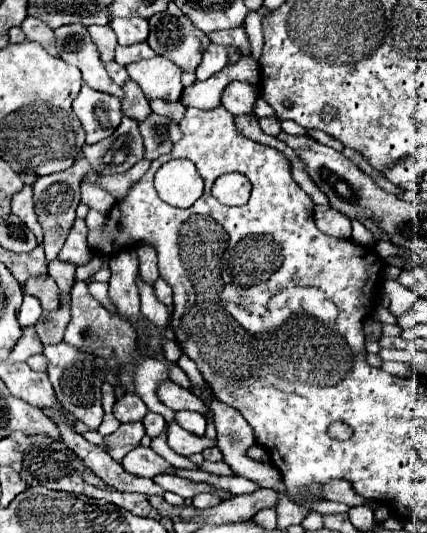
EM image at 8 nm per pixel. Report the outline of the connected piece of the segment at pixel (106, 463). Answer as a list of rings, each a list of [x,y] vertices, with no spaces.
[[[56,421],[56,425],[60,427],[62,441],[68,445],[68,449],[72,449],[84,461],[84,465],[88,469],[92,469],[108,485],[116,487],[118,491],[134,491],[134,493],[144,493],[144,495],[164,495],[164,489],[158,487],[152,479],[128,475],[128,471],[124,471],[124,467],[120,467],[120,463],[110,459],[110,455],[106,451],[102,451],[98,445],[90,445],[88,441],[84,441],[82,435],[78,435],[72,427],[68,427],[60,421]]]

